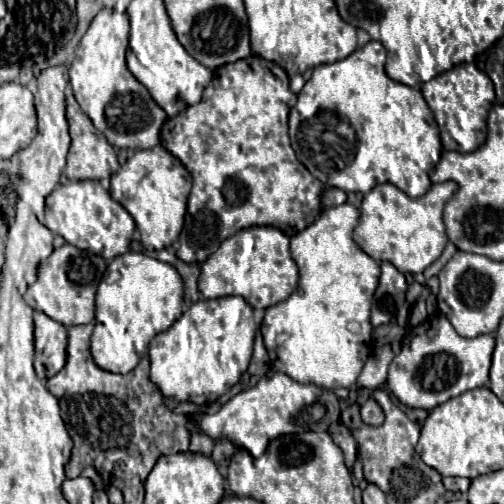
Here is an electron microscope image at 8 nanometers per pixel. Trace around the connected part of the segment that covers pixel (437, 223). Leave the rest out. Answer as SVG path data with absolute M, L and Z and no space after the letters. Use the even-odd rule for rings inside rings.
M390 182L374 186L362 200L360 224L354 230L354 242L376 262L392 262L404 274L424 272L434 260L440 258L448 244L442 214L444 204L456 190L456 182L442 182L432 184L432 188L420 198L408 198Z

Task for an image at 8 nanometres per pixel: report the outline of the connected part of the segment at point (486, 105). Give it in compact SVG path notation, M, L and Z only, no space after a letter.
M472 63L454 66L452 70L422 84L422 94L440 126L444 150L474 152L487 136L486 119L496 96L492 80Z

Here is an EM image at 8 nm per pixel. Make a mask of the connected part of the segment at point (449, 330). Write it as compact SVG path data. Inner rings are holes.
M434 316L402 340L402 352L390 364L388 388L404 406L434 410L454 396L488 384L492 348L494 336L462 338L444 316Z

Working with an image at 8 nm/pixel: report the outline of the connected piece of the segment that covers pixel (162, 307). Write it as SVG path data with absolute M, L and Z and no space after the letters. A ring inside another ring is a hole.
M128 252L115 258L96 294L96 326L90 348L94 362L116 374L128 374L134 370L140 358L148 352L150 340L168 330L182 316L183 292L183 280L174 266L138 252Z

